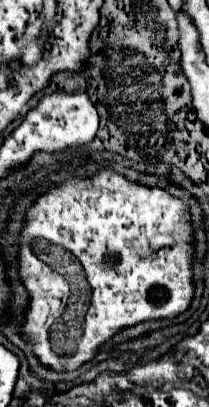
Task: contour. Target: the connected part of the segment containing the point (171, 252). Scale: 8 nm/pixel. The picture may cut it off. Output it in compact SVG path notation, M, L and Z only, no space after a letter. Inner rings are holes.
M101 171L91 179L69 179L37 199L27 213L27 227L21 233L19 267L31 297L27 323L21 331L33 343L41 363L53 369L75 369L93 359L97 347L121 327L147 319L169 319L189 307L193 273L191 251L185 241L189 231L187 213L185 203L177 197L133 183L113 171ZM155 235L171 235L175 245L151 251L149 239Z

